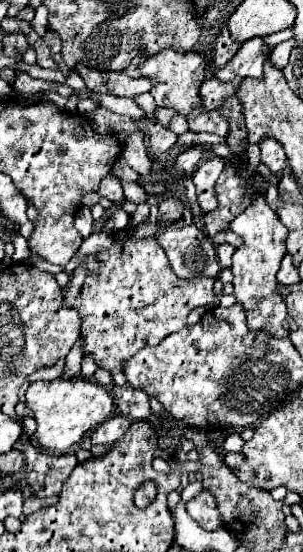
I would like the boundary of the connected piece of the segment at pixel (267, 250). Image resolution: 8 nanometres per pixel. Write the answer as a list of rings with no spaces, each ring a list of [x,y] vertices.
[[[257,192],[253,196],[253,202],[229,224],[229,228],[239,234],[245,242],[239,246],[233,254],[233,286],[235,286],[235,298],[239,304],[245,306],[247,312],[247,324],[251,330],[269,330],[277,338],[287,338],[287,330],[283,328],[283,320],[287,318],[287,308],[281,298],[275,298],[277,294],[277,270],[279,262],[285,256],[285,240],[287,230],[279,222],[277,214],[269,208],[265,198]]]

